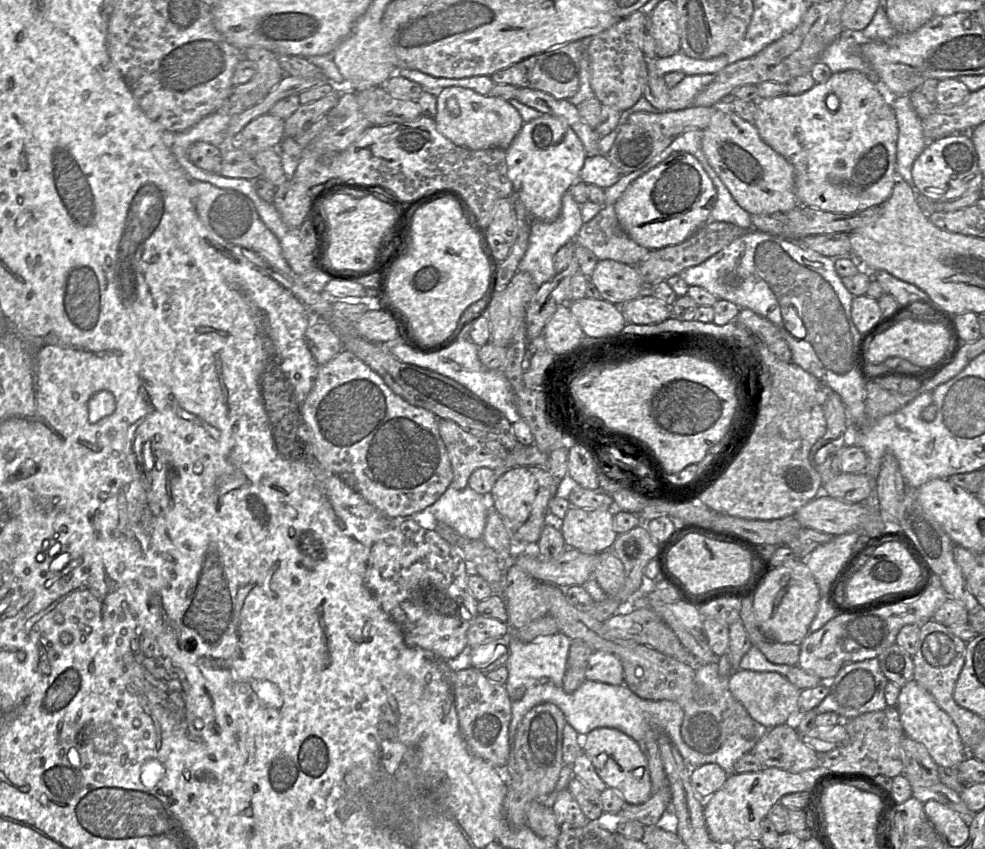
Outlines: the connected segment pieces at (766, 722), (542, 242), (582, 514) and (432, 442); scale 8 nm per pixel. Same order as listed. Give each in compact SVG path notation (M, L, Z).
M737 670L727 679L727 687L751 717L769 729L790 723L792 719L799 716L798 698L802 690L793 685L784 675L776 672Z
M568 190L562 198L561 212L556 220L544 222L533 219L528 247L518 265L518 271L528 272L538 287L551 280L556 275L554 256L557 251L566 244L574 242L581 226L594 218L600 210L601 206L589 200L579 205Z
M571 506L561 524L566 546L585 554L611 550L618 536L614 530L614 510Z
M342 349L324 365L319 365L312 389L303 404L303 419L310 432L310 445L313 455L327 471L337 475L366 501L381 511L386 517L408 516L425 510L436 502L453 480L453 471L445 444L440 436L438 418L429 410L411 405L394 393L384 380L366 363L349 350Z

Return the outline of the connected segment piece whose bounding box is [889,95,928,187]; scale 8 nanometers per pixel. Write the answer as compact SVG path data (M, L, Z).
M889 95L889 103L895 113L898 125L896 172L913 187L912 166L922 153L928 141L924 137L921 119L913 109L908 95Z

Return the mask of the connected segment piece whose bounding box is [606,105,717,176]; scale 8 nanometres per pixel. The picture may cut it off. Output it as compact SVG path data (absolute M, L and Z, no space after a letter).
M689 106L682 110L665 112L632 113L621 127L617 137L607 153L607 159L621 176L630 174L647 165L661 153L674 137L691 129L704 130L710 124L717 106Z

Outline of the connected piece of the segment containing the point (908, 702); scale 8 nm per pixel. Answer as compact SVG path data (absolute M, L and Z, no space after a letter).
M916 680L901 687L896 708L905 735L924 745L938 766L953 768L966 758L966 748L961 741L957 726L950 716L939 707L931 694Z

